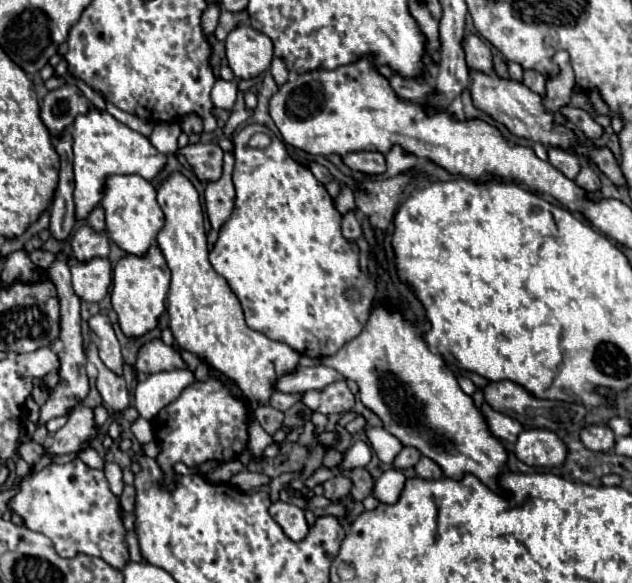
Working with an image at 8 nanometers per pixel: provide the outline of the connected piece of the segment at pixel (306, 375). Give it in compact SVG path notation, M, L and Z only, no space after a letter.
M315 366L315 368L297 368L293 374L283 376L277 382L279 392L307 392L307 390L321 390L331 382L341 380L343 376L335 368Z

